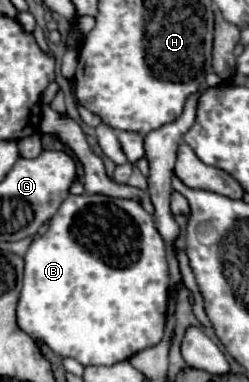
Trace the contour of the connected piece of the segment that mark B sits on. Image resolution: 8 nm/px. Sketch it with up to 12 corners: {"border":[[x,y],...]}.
{"border":[[68,196],[18,326],[110,366],[162,340],[166,244],[136,200]]}

